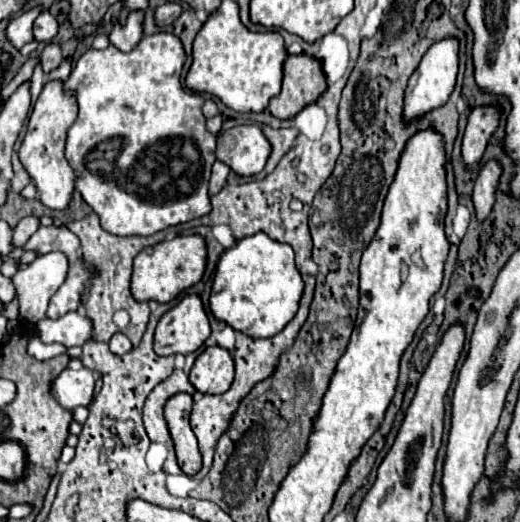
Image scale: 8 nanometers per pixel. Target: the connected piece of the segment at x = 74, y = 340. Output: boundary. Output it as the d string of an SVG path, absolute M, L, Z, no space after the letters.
M67 312L57 320L49 318L39 320L37 324L33 324L33 330L37 330L39 340L45 344L61 342L67 348L71 348L71 346L83 346L91 338L93 324L89 318L77 312Z

